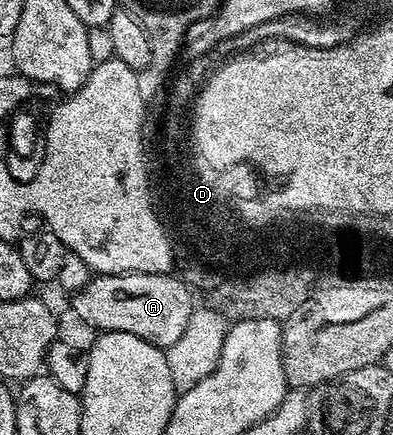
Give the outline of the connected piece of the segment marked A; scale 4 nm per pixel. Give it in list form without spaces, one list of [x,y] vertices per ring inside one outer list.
[[[118,273],[92,276],[91,282],[70,298],[75,313],[95,331],[125,331],[166,351],[181,339],[193,308],[192,290],[185,283],[167,280],[167,273]]]

